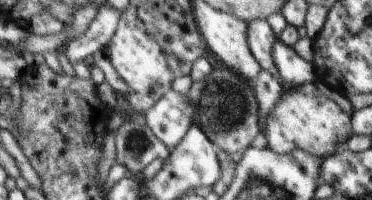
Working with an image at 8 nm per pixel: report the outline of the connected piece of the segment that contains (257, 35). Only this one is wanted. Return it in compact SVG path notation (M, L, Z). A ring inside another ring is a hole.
M254 19L248 22L248 44L252 54L262 69L279 78L279 70L273 61L272 49L278 40L266 19Z

